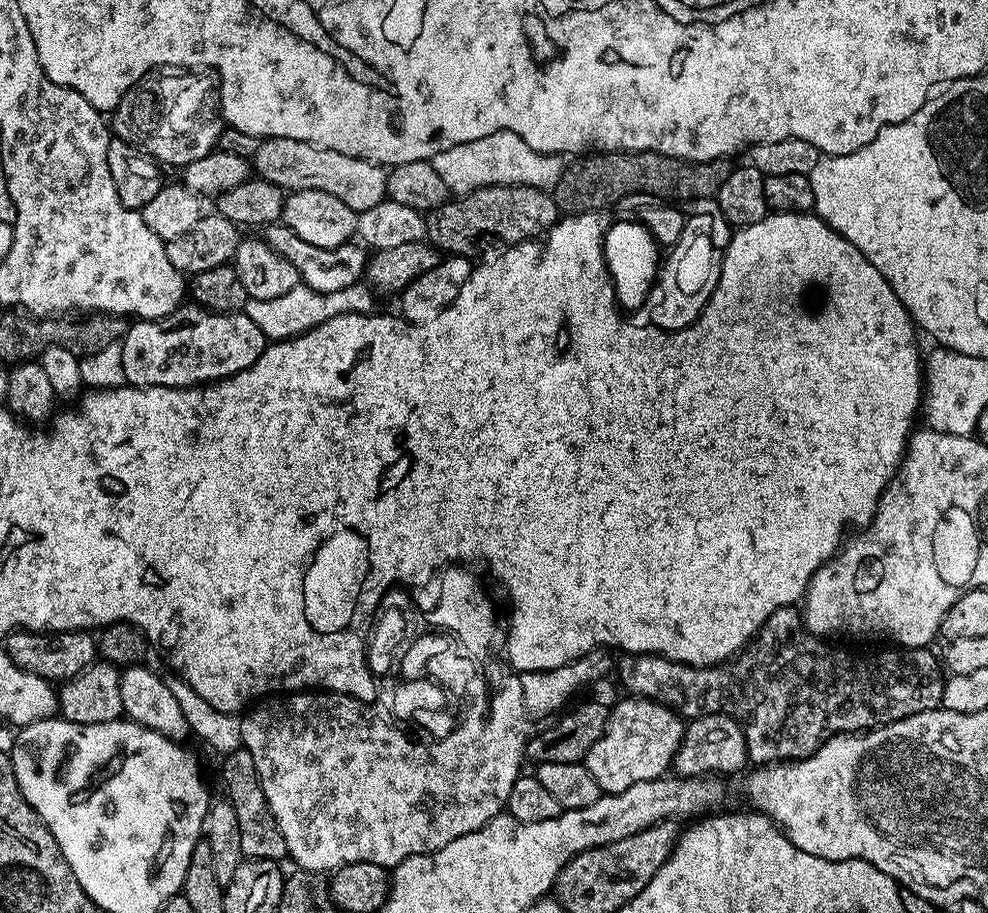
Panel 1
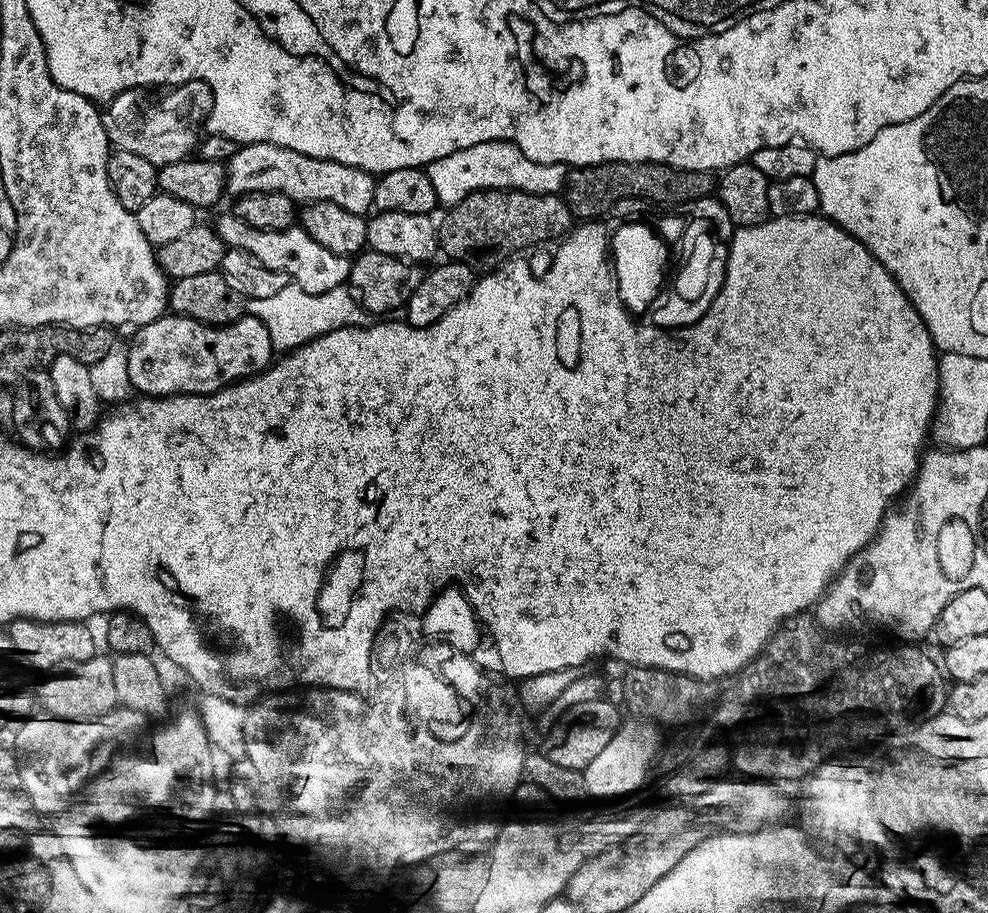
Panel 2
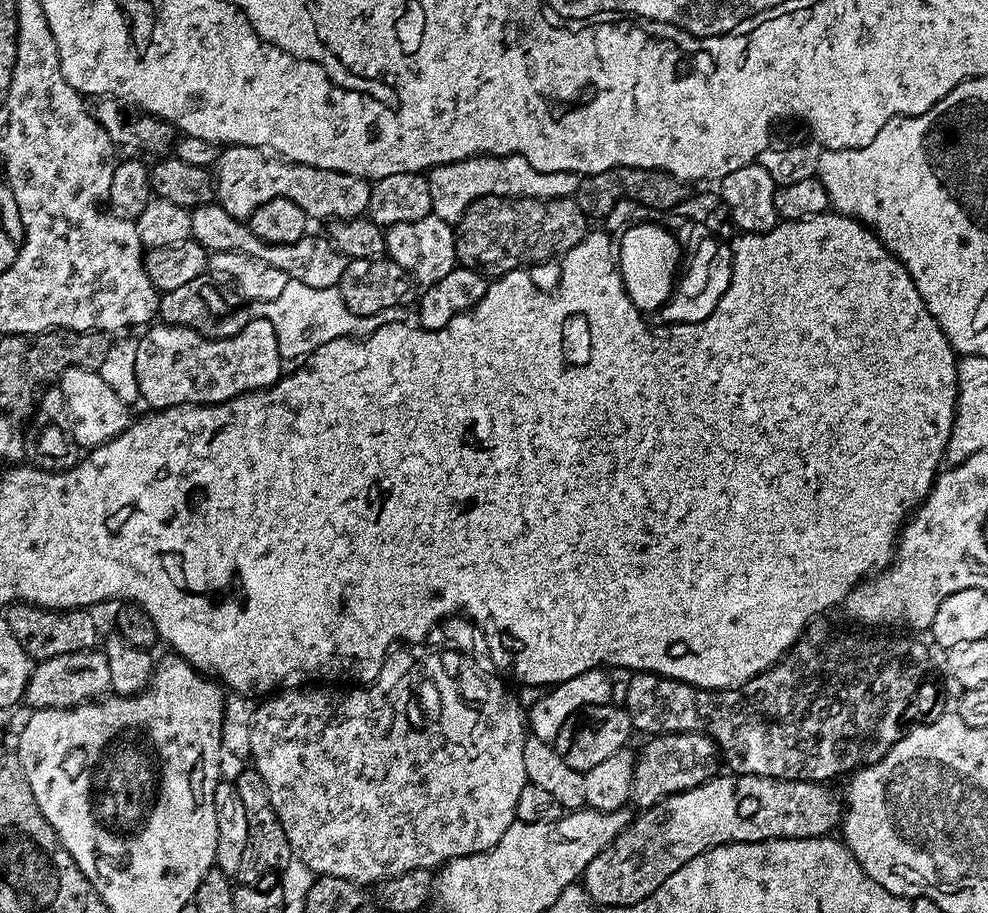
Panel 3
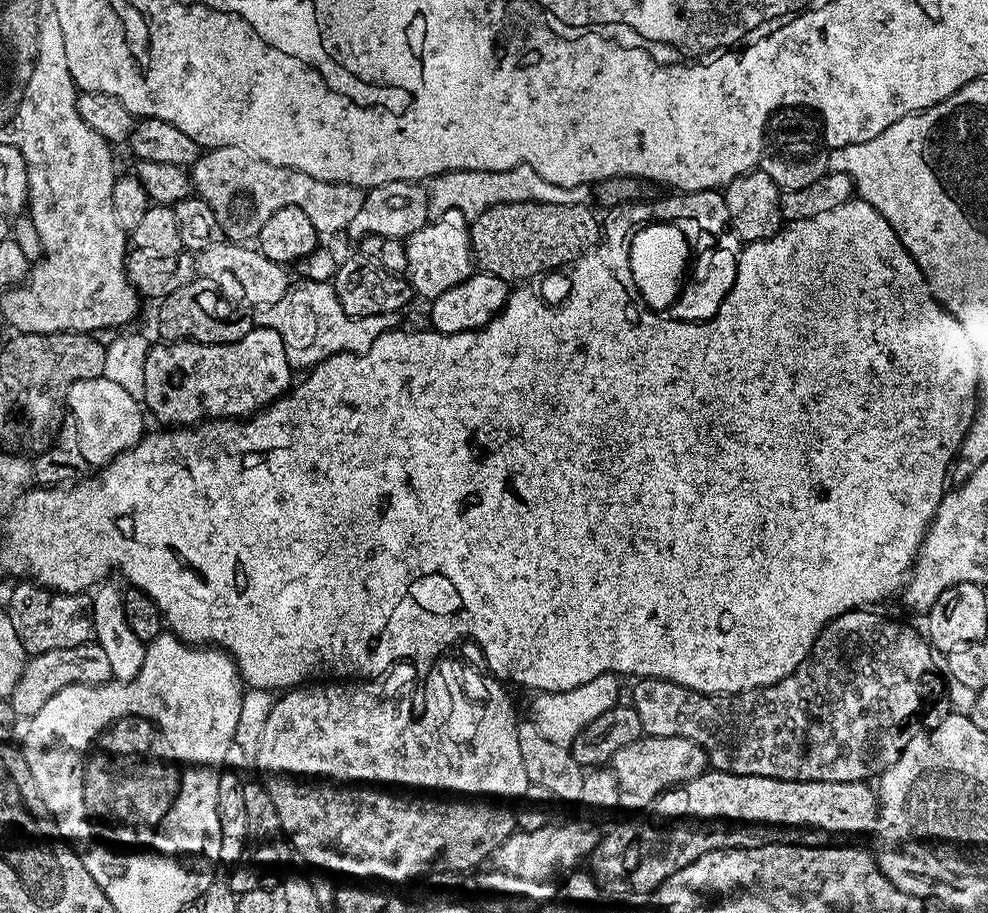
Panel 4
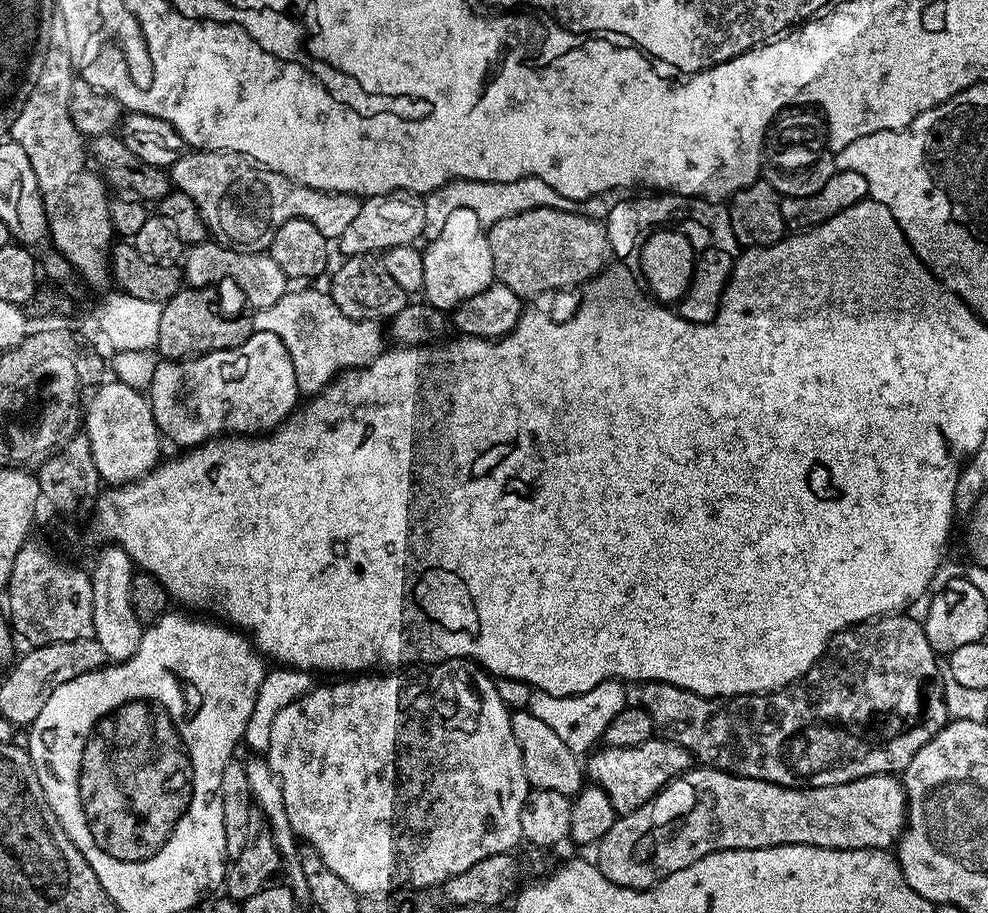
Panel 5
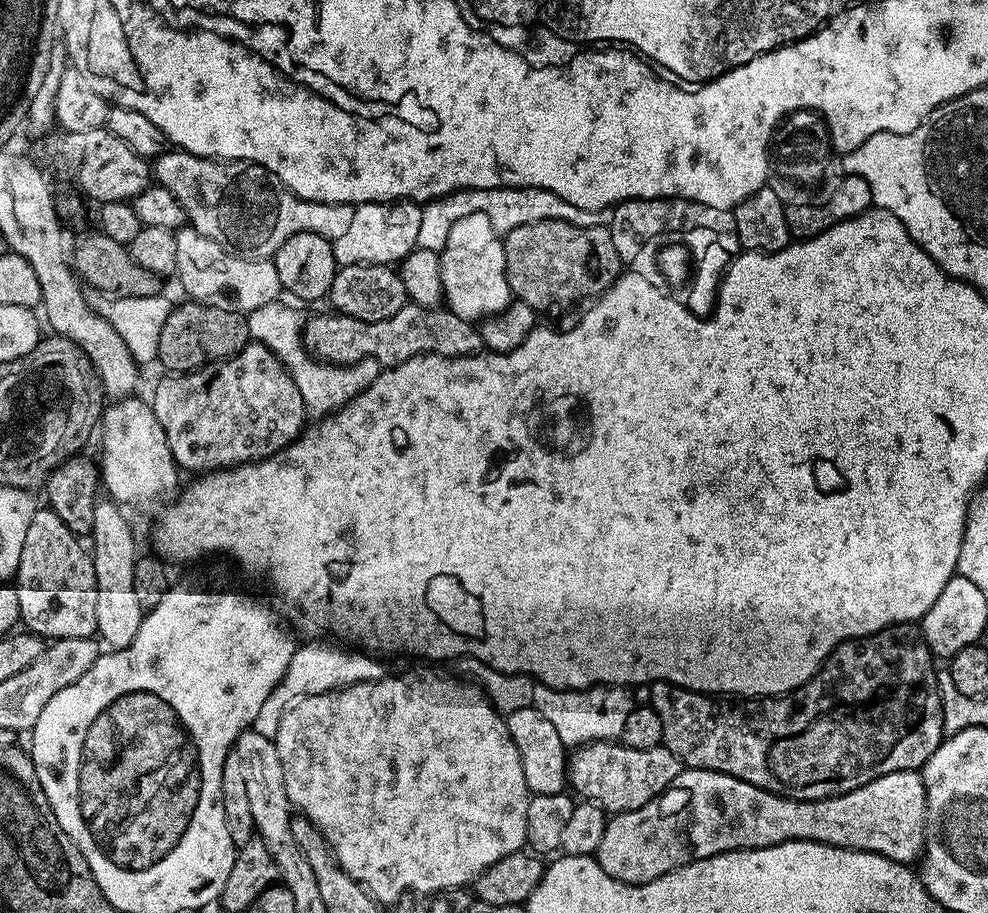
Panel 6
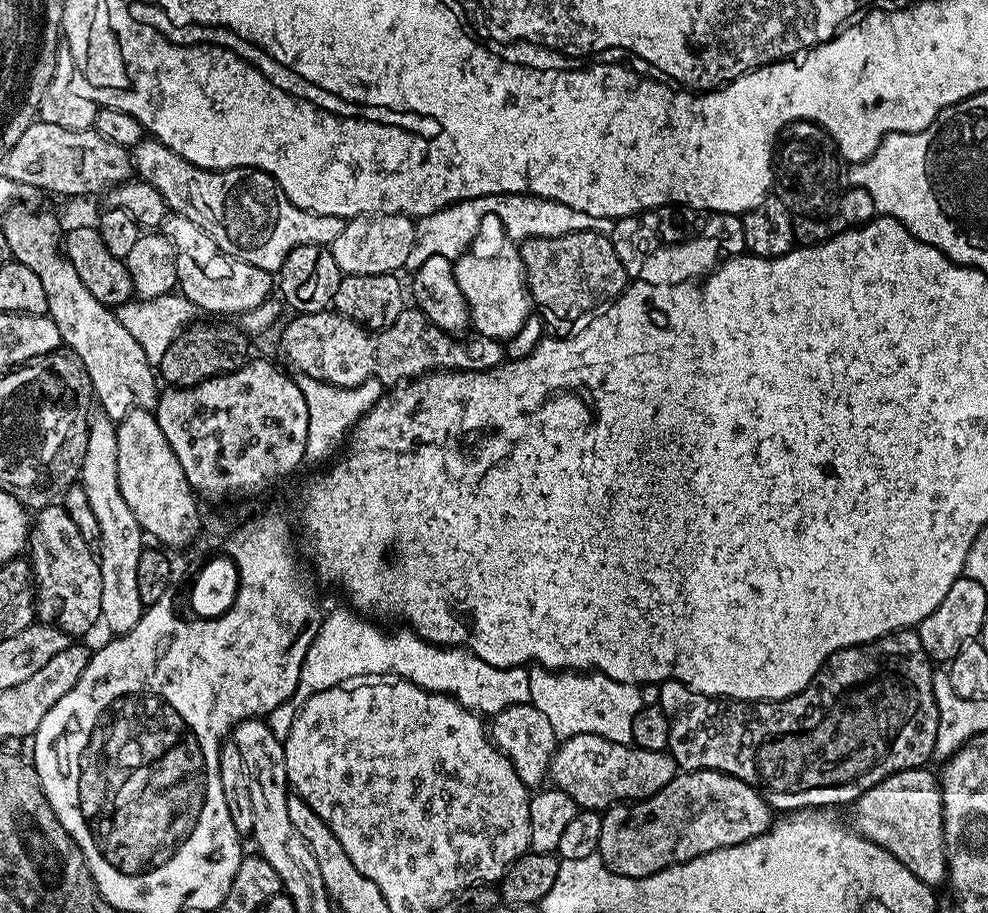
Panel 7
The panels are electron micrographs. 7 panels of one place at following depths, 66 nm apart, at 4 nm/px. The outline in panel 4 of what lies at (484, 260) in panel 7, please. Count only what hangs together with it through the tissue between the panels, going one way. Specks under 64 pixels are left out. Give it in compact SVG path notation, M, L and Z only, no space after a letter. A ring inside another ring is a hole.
M436 218L422 230L414 230L404 241L406 252L406 279L417 297L425 296L430 302L438 294L446 294L450 286L458 286L474 271L472 244L468 241L469 225L455 224L452 218Z

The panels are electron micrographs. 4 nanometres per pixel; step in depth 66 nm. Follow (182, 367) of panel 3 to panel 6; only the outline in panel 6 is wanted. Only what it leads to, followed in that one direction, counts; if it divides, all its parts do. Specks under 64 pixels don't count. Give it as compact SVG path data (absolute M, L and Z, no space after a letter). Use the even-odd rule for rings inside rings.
M251 342L227 360L164 377L156 393L150 396L154 418L158 418L158 426L162 426L166 434L166 442L177 465L191 474L218 472L221 468L236 468L240 464L254 464L257 460L275 456L289 448L306 427L302 394L298 394L298 386L294 386L294 378L290 378L283 362L265 344Z

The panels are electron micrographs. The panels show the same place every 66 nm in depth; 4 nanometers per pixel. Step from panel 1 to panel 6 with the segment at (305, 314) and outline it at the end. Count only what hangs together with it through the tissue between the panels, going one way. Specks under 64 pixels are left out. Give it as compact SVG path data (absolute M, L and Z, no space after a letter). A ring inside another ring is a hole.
M277 302L258 306L258 310L247 313L246 317L251 339L255 343L265 344L283 362L290 378L294 378L294 386L298 386L298 394L302 394L304 411L309 417L323 418L332 415L380 377L382 366L376 360L359 360L357 364L340 367L325 366L309 356L302 339L305 317L300 316L299 310L288 304Z

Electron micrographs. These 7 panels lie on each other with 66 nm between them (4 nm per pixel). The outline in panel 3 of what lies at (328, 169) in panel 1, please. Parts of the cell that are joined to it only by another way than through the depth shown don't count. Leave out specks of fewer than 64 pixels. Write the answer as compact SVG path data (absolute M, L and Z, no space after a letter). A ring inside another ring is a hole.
M245 144L225 147L214 165L215 203L220 204L226 214L242 221L247 221L254 210L270 202L270 198L290 198L290 202L298 202L313 221L354 220L367 213L371 189L369 181L354 174L293 164L290 160L273 158L261 149L248 148Z

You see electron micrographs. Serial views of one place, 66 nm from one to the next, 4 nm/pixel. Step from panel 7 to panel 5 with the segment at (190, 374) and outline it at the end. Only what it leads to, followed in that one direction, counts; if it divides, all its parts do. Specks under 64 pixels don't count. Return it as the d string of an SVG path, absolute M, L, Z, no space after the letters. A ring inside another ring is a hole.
M181 287L161 305L161 321L158 322L157 353L167 360L191 359L202 353L233 349L246 342L255 328L249 315L226 318L220 314L220 300L213 287Z

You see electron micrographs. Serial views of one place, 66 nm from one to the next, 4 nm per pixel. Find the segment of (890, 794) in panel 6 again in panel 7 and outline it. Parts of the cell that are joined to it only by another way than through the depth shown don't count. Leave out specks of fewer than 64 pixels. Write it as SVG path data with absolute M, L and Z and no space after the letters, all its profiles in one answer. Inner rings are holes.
M927 767L911 768L878 782L854 801L851 811L856 819L854 827L860 835L894 854L910 874L936 890L948 878L948 851L944 848L944 803L940 781L935 771L928 771ZM721 772L677 774L658 794L635 802L617 802L602 815L600 851L605 866L626 878L646 878L675 864L690 862L702 854L738 846L758 838L774 823L774 809L746 782Z

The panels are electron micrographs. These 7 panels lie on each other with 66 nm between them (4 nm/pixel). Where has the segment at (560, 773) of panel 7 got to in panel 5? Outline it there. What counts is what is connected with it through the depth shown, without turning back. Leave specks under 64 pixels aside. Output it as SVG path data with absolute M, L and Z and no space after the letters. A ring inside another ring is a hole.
M663 738L642 742L642 746L601 747L586 760L586 776L595 787L606 790L608 800L619 815L625 816L663 790L672 780L693 767L694 758L682 746Z

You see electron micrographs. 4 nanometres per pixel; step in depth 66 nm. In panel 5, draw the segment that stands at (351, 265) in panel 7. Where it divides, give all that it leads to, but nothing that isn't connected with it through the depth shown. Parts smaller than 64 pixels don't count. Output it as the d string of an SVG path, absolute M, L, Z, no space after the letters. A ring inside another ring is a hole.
M387 192L381 196L367 197L361 203L354 222L350 222L346 234L342 234L338 247L345 253L345 257L368 256L377 252L383 254L394 246L415 245L418 238L424 236L426 226L426 210L424 201L415 192Z

